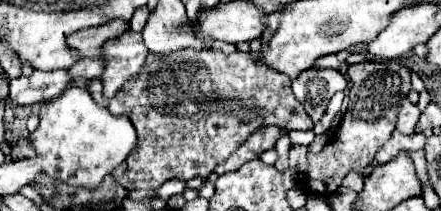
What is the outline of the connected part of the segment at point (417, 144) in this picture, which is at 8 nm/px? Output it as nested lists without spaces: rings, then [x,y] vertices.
[[[393,132],[393,136],[385,142],[385,146],[377,152],[375,160],[385,164],[391,158],[395,158],[399,152],[413,152],[413,150],[421,150],[425,144],[425,136],[423,134],[411,134],[411,136],[403,136],[401,132]]]

